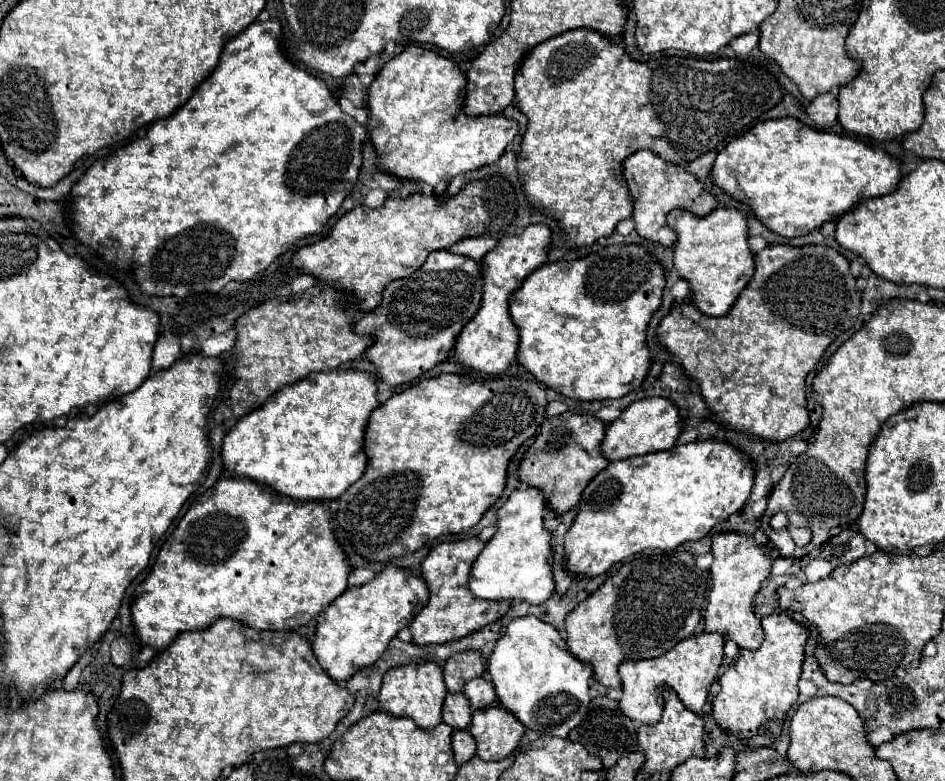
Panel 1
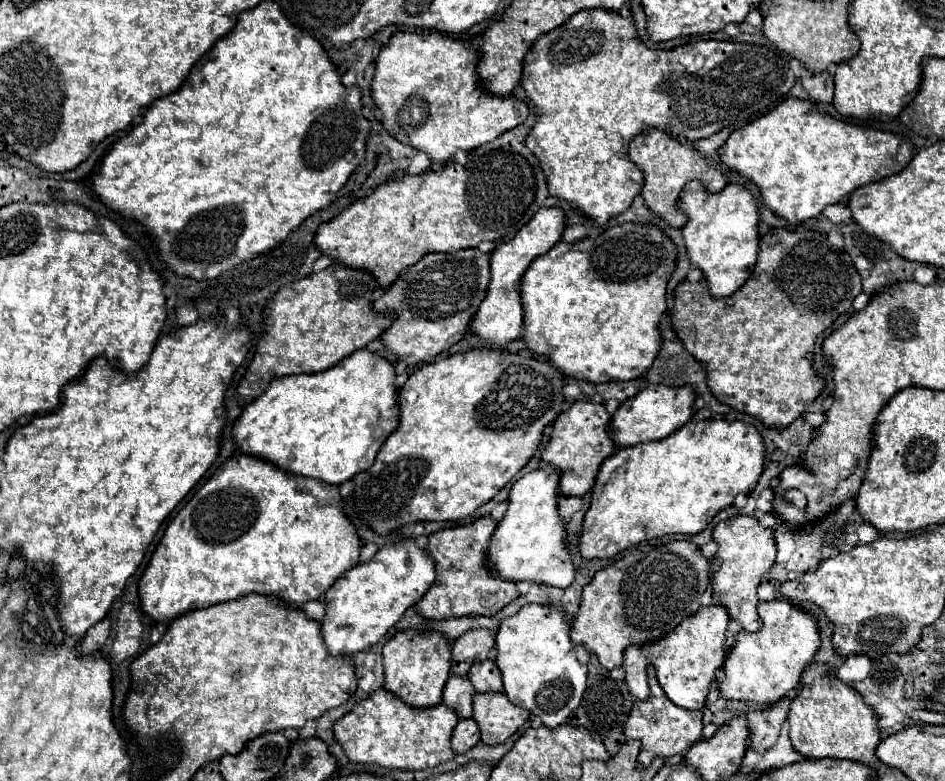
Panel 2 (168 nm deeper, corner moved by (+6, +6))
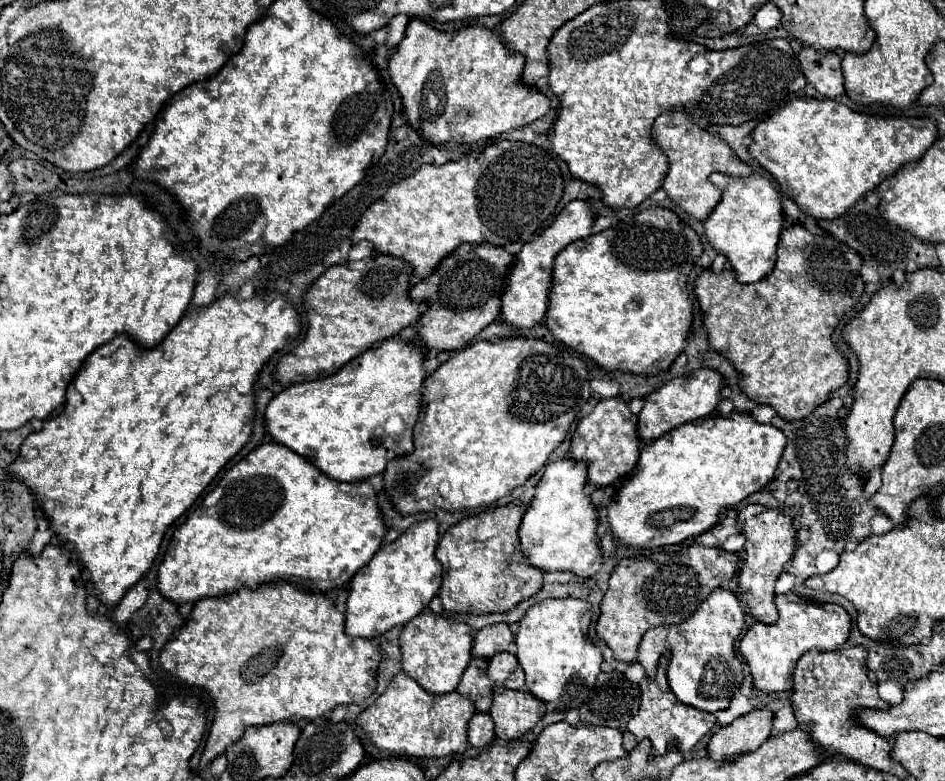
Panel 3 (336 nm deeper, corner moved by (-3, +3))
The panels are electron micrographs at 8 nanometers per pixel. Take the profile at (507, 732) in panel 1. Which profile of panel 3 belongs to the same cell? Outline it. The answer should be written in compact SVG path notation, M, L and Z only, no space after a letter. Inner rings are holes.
M495 685L489 715L495 723L497 737L501 741L515 741L537 725L545 709L547 705L535 695L529 695L529 691L513 691L509 687Z

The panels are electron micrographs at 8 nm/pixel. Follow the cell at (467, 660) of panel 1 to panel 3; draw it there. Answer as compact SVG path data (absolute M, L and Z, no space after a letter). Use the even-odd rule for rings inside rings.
M489 625L475 633L473 657L493 657L513 643L513 631L507 625Z

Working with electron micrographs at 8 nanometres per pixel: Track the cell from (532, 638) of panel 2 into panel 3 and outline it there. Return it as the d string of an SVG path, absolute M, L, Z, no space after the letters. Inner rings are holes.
M547 599L533 605L519 621L515 635L517 659L525 671L527 689L551 709L577 709L601 673L603 653L589 639L593 609L581 599Z

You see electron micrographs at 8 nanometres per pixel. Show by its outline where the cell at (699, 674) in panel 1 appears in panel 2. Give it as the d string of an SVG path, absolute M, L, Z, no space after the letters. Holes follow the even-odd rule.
M708 606L702 612L696 612L694 616L678 624L676 630L670 632L660 642L628 648L628 652L624 652L622 668L626 670L624 682L630 694L634 696L634 700L644 700L646 696L650 696L646 668L652 664L656 666L656 678L662 690L672 702L676 702L680 708L686 708L686 710L700 710L704 706L704 698L714 680L714 674L722 666L726 656L724 634L726 634L728 620L730 620L728 612L722 606Z

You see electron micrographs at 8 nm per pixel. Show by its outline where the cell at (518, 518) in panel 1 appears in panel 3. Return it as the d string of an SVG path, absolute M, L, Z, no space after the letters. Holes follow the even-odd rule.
M557 459L545 465L537 493L519 527L521 549L531 565L543 571L571 571L579 577L593 577L601 571L603 553L597 539L599 513L585 495L587 465L575 459Z

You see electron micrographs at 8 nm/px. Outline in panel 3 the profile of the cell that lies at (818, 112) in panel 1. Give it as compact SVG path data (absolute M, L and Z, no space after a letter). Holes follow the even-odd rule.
M803 47L799 51L801 71L807 81L827 99L835 99L845 93L843 89L843 73L841 59L835 51L821 53L811 47Z

